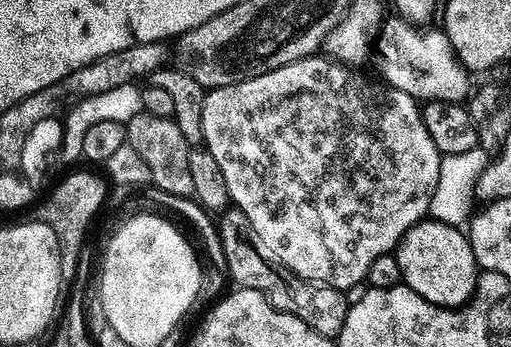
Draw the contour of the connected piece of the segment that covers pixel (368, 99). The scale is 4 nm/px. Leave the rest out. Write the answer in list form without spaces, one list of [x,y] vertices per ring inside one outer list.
[[[306,55],[283,67],[275,67],[275,71],[267,71],[263,75],[255,75],[251,79],[231,83],[227,87],[208,90],[203,103],[203,119],[199,132],[205,140],[204,148],[219,163],[219,171],[223,171],[230,202],[237,207],[244,206],[245,188],[249,185],[250,191],[253,192],[249,197],[250,205],[247,205],[249,228],[261,252],[302,281],[324,283],[336,289],[353,291],[361,280],[364,282],[368,278],[372,261],[384,253],[393,253],[401,244],[401,236],[428,214],[425,197],[432,197],[435,187],[433,177],[439,177],[443,155],[437,150],[435,143],[431,143],[431,135],[427,135],[427,127],[421,118],[422,106],[417,99],[380,80],[368,81],[363,74],[353,70],[356,68],[340,60],[317,56],[321,55]]]

